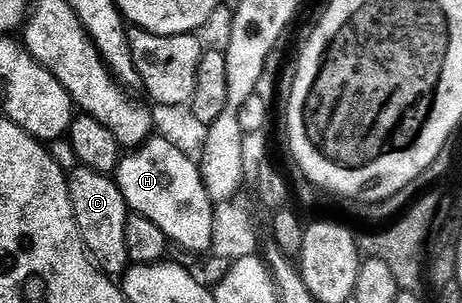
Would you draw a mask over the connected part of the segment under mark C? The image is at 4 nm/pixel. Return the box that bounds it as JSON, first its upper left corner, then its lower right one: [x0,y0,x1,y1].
[67,167,131,279]

